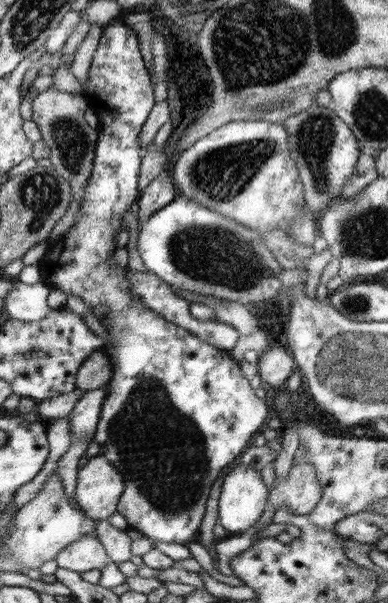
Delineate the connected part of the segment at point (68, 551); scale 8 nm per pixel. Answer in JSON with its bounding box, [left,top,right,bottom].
[55,537,110,573]

